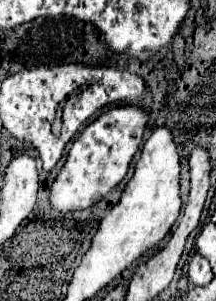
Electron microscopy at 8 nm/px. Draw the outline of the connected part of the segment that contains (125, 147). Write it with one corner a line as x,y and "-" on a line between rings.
128,105
110,109
84,127
72,143
66,163
50,185
52,209
60,213
74,213
102,201
124,179
128,165
140,147
146,121
148,113
144,113
138,105

